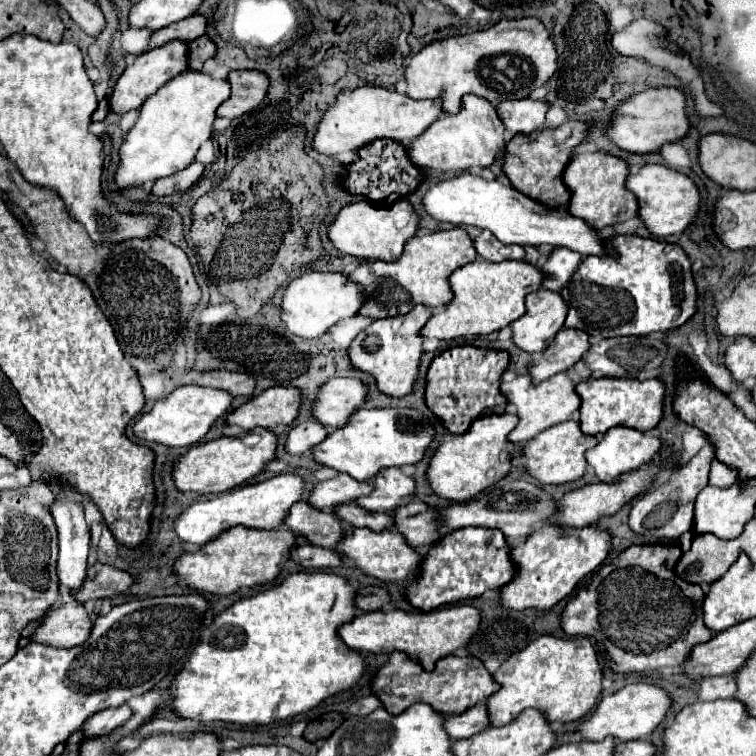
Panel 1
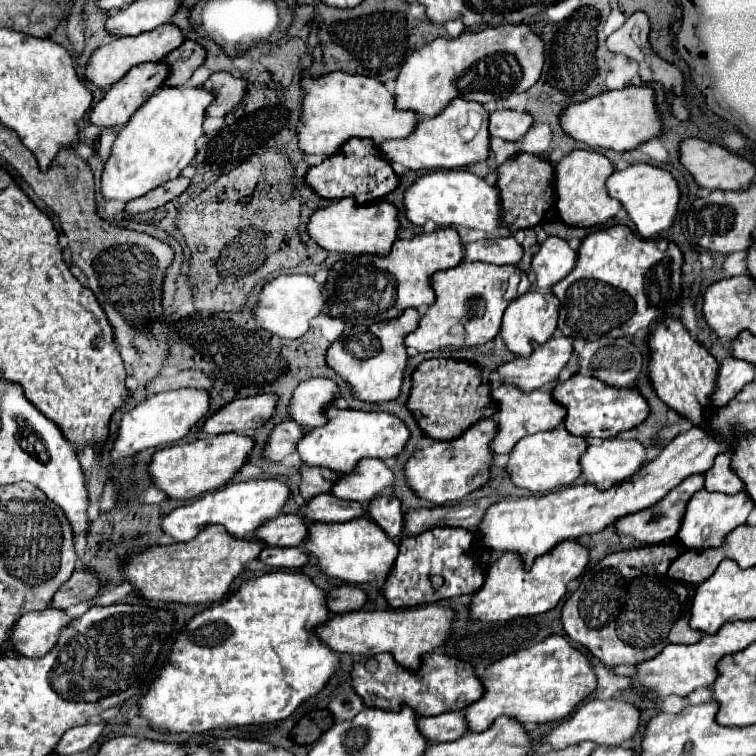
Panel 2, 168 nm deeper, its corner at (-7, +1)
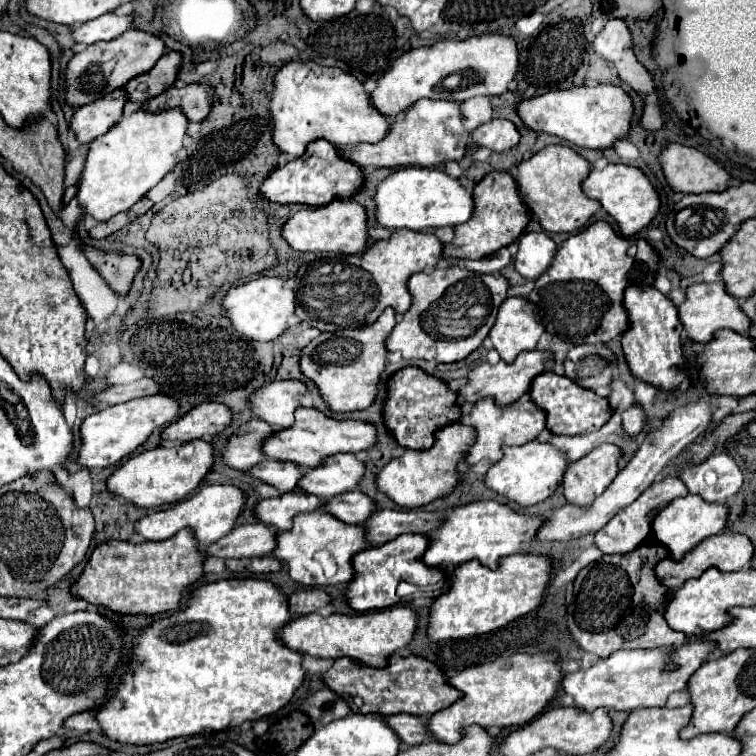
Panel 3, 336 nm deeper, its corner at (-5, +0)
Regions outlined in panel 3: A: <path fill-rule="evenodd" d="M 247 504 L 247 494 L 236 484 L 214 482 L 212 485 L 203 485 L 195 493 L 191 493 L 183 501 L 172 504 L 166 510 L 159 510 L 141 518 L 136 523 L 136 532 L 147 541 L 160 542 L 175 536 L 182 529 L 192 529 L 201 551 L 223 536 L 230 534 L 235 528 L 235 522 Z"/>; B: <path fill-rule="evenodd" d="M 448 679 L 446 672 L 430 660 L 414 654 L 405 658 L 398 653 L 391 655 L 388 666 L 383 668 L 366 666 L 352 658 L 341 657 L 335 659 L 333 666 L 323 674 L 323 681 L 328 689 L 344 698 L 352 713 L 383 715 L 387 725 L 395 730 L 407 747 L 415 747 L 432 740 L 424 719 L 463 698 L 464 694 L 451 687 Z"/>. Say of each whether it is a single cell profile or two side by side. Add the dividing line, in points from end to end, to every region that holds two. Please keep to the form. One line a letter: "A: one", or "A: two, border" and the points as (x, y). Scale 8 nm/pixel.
A: one
B: two, border (386, 717), (394, 713), (404, 712), (419, 715), (423, 719)

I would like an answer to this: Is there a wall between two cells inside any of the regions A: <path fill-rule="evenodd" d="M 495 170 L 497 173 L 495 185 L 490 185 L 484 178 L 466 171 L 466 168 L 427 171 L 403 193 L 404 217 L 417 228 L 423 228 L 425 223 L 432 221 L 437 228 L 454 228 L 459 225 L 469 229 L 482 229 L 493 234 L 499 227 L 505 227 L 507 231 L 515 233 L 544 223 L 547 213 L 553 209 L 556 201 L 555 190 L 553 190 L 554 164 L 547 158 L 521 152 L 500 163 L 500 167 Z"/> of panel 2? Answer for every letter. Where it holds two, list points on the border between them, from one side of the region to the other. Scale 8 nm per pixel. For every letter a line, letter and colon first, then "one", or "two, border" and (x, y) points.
A: two, border (494, 185), (498, 190), (500, 203), (500, 226)

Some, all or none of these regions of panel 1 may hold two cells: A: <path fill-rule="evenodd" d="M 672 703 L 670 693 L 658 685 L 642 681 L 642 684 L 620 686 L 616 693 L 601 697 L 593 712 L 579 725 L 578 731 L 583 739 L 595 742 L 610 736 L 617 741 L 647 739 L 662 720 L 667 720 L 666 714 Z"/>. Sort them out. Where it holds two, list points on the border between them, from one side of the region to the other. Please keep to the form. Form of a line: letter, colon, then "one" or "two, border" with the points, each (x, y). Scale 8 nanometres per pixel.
A: one

